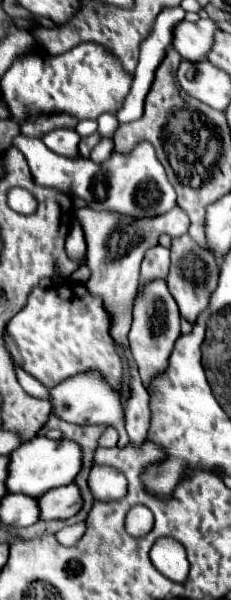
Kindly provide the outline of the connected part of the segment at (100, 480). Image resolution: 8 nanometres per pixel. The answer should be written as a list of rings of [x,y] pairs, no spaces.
[[[94,464],[88,476],[88,488],[94,500],[112,502],[126,496],[126,476],[112,466]]]

